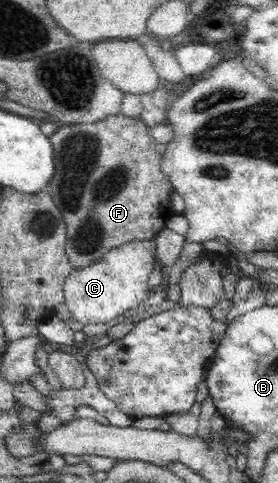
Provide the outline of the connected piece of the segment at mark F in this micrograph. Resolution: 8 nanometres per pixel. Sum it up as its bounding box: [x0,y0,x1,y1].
[47,113,173,268]

